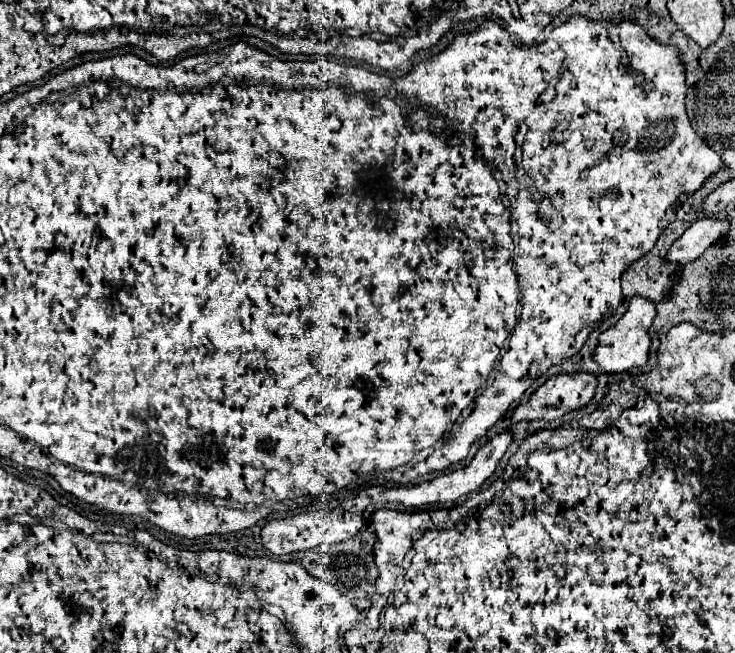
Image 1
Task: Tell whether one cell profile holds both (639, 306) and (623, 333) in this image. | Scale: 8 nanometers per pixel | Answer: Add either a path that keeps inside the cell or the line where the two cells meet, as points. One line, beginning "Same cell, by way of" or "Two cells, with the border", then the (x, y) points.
Same cell, by way of (629, 320)

